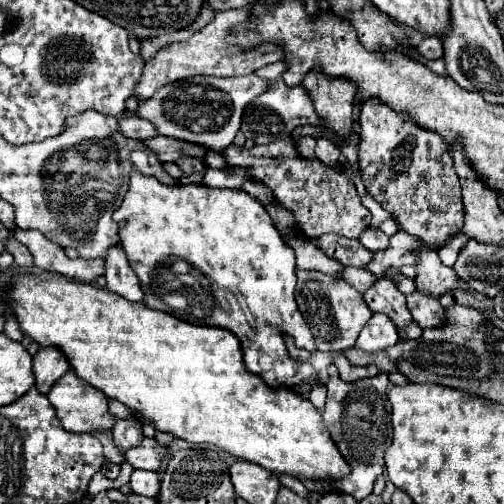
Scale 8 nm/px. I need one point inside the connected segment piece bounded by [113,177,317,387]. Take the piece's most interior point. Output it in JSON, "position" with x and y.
{"position":[213,257]}

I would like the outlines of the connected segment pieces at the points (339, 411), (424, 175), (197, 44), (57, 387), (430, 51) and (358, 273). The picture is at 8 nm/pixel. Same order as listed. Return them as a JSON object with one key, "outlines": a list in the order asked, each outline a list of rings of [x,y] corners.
{"outlines":[[[[379,373],[353,383],[345,383],[341,377],[331,377],[325,385],[327,403],[323,409],[323,423],[331,439],[337,443],[341,455],[351,465],[351,475],[335,481],[335,487],[359,501],[371,495],[373,483],[385,467],[385,451],[391,445],[391,403],[385,393],[389,383],[387,373]]],[[[367,99],[361,105],[361,117],[359,117],[359,167],[363,175],[363,183],[367,187],[367,193],[381,203],[381,207],[389,213],[393,213],[401,229],[407,233],[421,237],[431,247],[443,245],[449,235],[459,233],[463,227],[463,199],[461,199],[461,185],[459,177],[453,167],[453,157],[449,151],[449,145],[443,137],[439,137],[435,131],[427,131],[419,127],[407,113],[395,111],[381,103],[379,99]]],[[[251,3],[247,7],[239,7],[239,9],[217,11],[215,19],[207,27],[203,27],[199,33],[195,33],[191,39],[163,47],[151,61],[145,63],[143,79],[135,87],[135,97],[149,99],[161,87],[181,81],[181,79],[187,79],[187,77],[193,77],[193,75],[213,75],[213,77],[247,75],[247,73],[255,73],[263,65],[283,61],[285,51],[279,43],[259,43],[259,45],[253,45],[245,51],[245,49],[227,41],[227,37],[231,37],[231,29],[235,25],[251,21],[251,7],[255,7],[255,3]]],[[[73,369],[67,371],[59,381],[53,383],[47,397],[55,409],[61,425],[67,431],[91,433],[95,429],[111,429],[113,427],[113,415],[107,411],[107,397],[99,389],[91,387],[87,381],[79,379]]],[[[427,37],[425,41],[421,41],[421,45],[417,47],[417,51],[425,57],[425,59],[441,59],[443,57],[443,43],[439,37]]],[[[347,267],[347,271],[343,271],[341,277],[343,277],[347,283],[351,283],[359,293],[365,293],[369,287],[373,287],[373,285],[379,281],[379,277],[373,275],[371,271],[367,271],[367,269],[357,269],[357,267]]]]}

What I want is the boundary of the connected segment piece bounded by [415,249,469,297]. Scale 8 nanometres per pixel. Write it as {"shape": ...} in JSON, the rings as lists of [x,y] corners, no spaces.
{"shape":[[[423,249],[419,253],[419,263],[417,263],[417,277],[415,277],[417,289],[419,291],[427,291],[433,295],[443,295],[455,287],[459,289],[467,289],[469,285],[465,281],[461,281],[453,267],[445,267],[437,255],[437,251],[433,249]]]}

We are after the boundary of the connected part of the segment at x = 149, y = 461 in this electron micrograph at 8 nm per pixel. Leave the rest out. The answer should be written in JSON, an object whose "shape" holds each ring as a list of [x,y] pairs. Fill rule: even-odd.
{"shape":[[[145,437],[139,447],[125,451],[125,461],[129,461],[135,469],[155,471],[155,467],[159,467],[159,463],[163,459],[163,451],[165,451],[165,447],[159,445],[153,437]]]}

